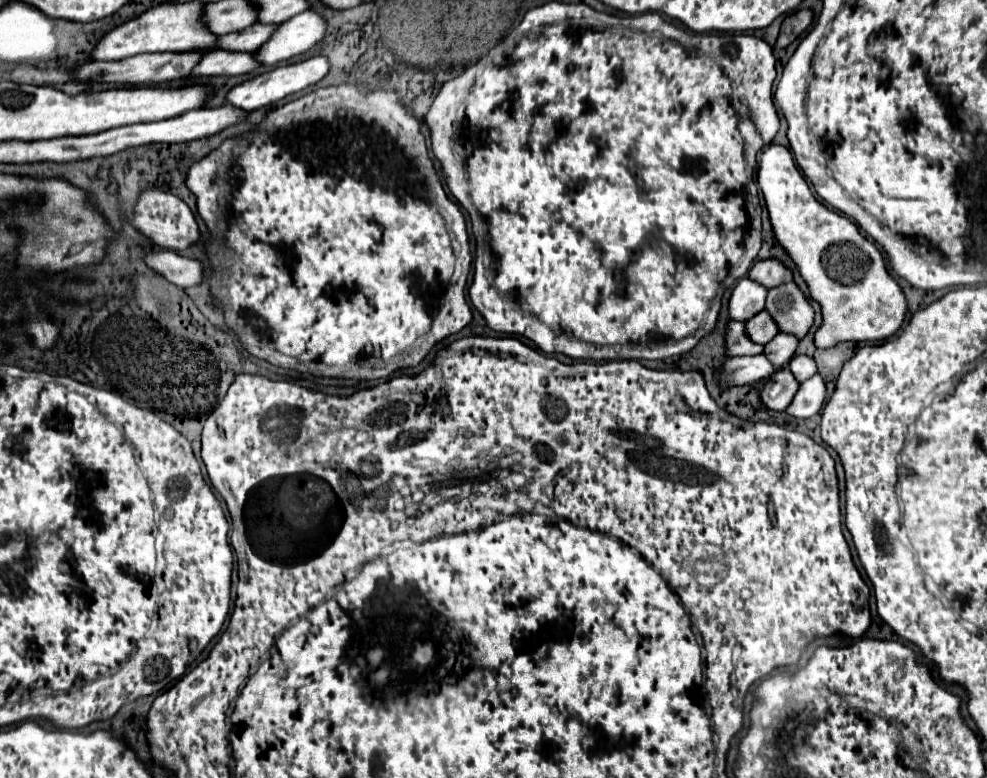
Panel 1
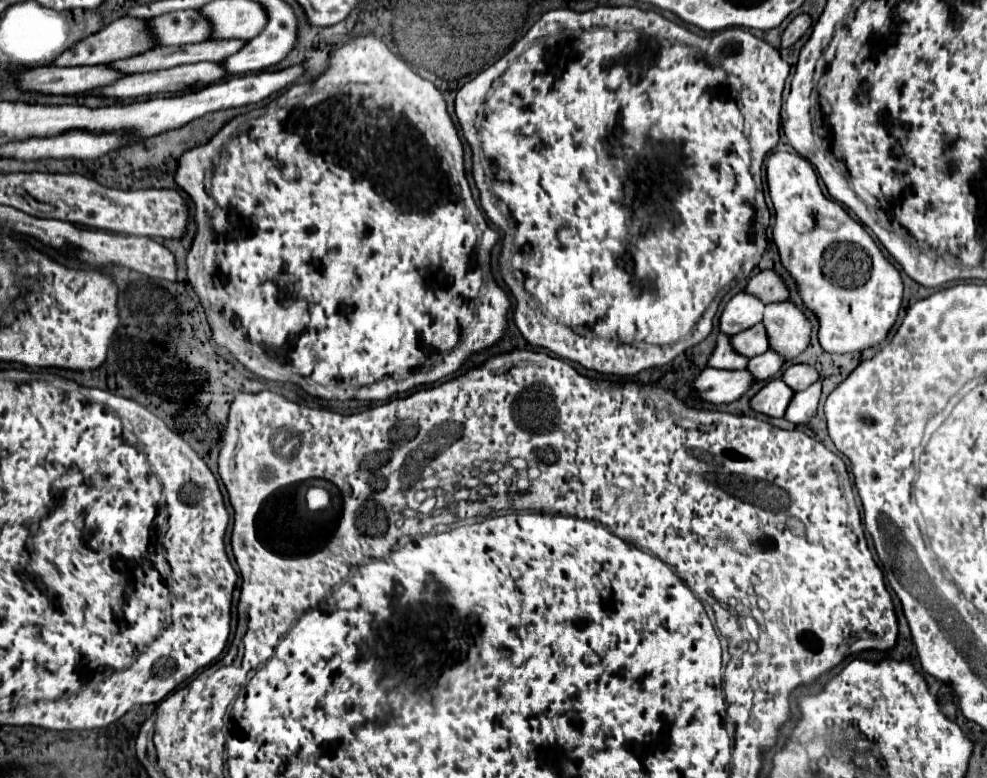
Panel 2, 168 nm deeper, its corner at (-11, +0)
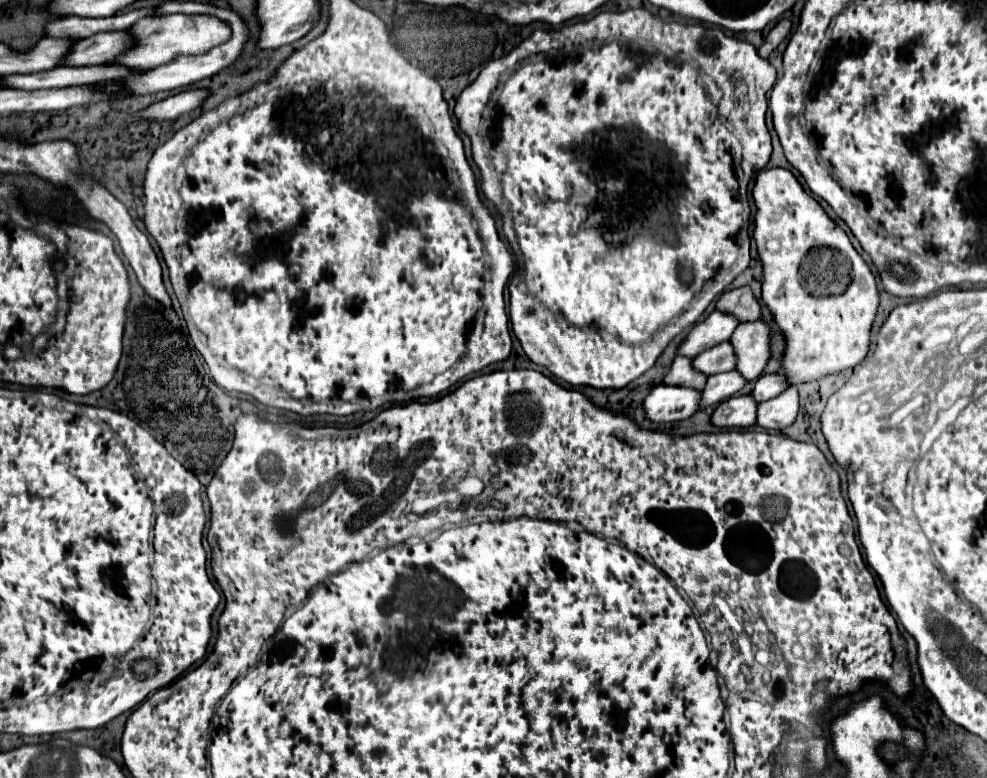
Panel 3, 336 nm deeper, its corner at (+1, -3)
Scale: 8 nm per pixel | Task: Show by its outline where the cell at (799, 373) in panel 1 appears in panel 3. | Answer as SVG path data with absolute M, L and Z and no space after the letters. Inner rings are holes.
M770 373L770 375L762 375L756 381L756 385L752 389L752 395L760 403L760 401L768 401L768 399L778 397L788 387L790 387L790 381L786 379L786 375L782 375L782 373Z

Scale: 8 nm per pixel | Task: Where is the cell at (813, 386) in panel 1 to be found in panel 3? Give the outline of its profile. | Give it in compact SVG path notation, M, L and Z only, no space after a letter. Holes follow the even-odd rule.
M792 385L772 401L758 405L756 423L766 429L786 429L796 421L798 415L798 389Z

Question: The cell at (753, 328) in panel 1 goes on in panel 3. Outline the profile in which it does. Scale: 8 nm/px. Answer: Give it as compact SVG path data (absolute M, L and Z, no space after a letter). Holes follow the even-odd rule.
M724 341L708 351L702 351L698 357L694 357L694 367L706 375L732 371L736 367L736 353L732 343Z

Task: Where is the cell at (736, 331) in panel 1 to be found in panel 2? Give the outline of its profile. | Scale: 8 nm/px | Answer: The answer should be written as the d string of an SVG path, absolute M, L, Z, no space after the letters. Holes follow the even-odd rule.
M720 334L716 340L716 346L712 350L712 356L708 360L706 366L710 368L718 368L718 370L744 370L748 364L748 358L736 354L730 348L730 338Z

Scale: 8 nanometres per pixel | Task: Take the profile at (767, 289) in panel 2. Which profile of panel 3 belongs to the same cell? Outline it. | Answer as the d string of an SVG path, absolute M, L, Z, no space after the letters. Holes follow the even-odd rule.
M748 285L722 293L716 303L716 309L728 311L730 315L736 315L740 321L752 321L760 317L760 303Z

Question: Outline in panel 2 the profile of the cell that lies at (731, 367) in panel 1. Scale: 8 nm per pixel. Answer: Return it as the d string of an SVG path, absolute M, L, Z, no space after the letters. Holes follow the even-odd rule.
M704 368L694 382L690 384L690 396L710 402L710 404L730 404L738 400L750 386L752 376L746 370L716 370L716 368Z

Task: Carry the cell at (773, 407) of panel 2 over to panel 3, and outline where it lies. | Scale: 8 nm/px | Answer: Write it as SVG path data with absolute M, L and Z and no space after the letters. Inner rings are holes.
M736 395L722 401L712 413L712 423L716 427L752 427L756 425L758 403L752 395Z

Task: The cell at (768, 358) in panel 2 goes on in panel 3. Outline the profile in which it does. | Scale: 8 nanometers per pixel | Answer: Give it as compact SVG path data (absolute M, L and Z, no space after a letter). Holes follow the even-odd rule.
M736 369L728 371L728 373L712 375L704 387L704 403L700 405L700 409L720 403L720 401L740 393L744 387L746 387L746 379Z

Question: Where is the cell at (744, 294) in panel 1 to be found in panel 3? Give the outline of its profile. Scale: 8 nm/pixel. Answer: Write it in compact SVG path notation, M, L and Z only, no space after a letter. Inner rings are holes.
M722 311L710 313L704 321L694 325L694 329L688 333L686 341L680 345L678 355L696 357L700 351L710 349L716 343L728 341L732 337L734 329L738 327L738 323L740 321L730 313L722 313Z

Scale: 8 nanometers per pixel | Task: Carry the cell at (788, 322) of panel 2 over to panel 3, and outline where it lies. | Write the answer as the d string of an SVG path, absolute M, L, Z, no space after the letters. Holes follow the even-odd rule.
M762 319L740 323L730 341L732 345L736 345L736 369L748 381L758 379L770 359L772 329Z

